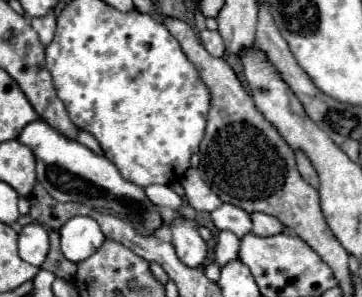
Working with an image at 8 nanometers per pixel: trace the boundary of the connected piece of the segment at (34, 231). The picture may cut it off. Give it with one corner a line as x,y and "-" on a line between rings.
37,222
27,224
19,234
19,256
25,262
39,268
47,252
49,252
49,232

